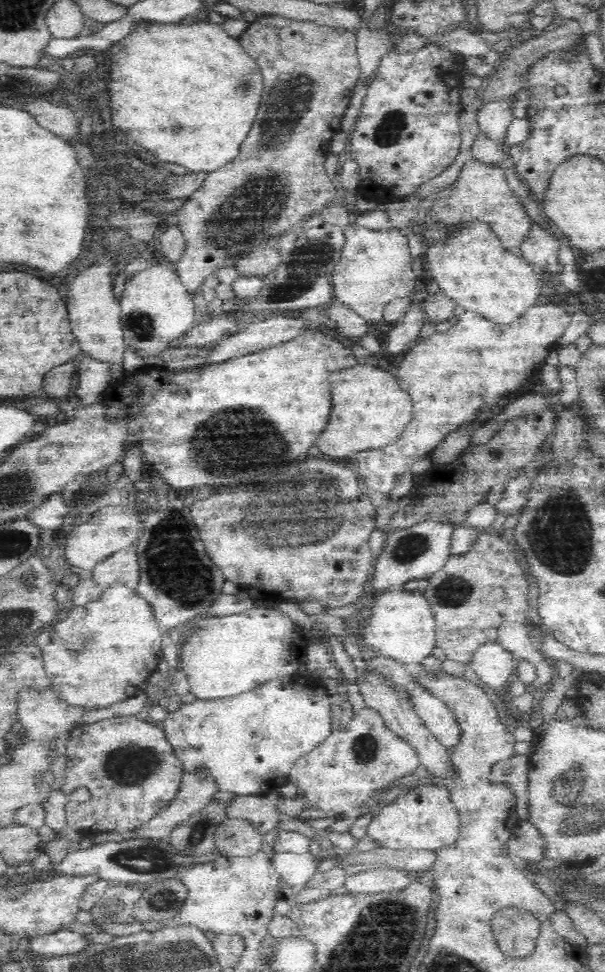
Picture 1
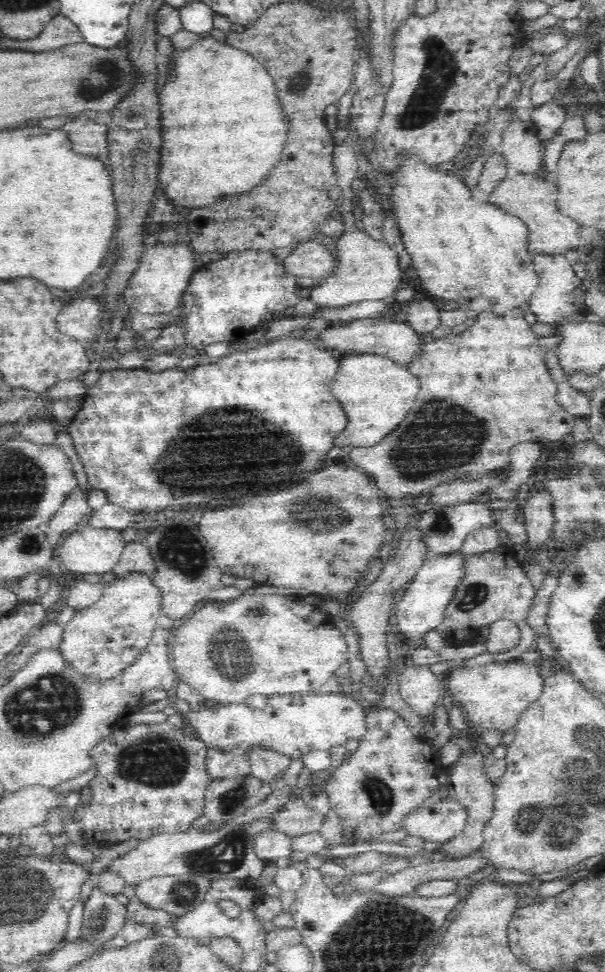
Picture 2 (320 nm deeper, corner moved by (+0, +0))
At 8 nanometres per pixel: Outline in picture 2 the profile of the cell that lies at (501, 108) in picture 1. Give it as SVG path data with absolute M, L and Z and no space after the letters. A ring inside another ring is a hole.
M521 119L510 123L503 130L498 151L506 159L508 176L541 172L543 143L536 136L534 127L526 125Z

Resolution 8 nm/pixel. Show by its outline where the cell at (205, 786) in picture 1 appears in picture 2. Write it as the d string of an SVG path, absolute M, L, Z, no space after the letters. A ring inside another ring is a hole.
M208 749L204 765L205 774L211 780L226 780L226 778L251 774L251 764L248 759L222 755L220 751L214 751L214 749Z

